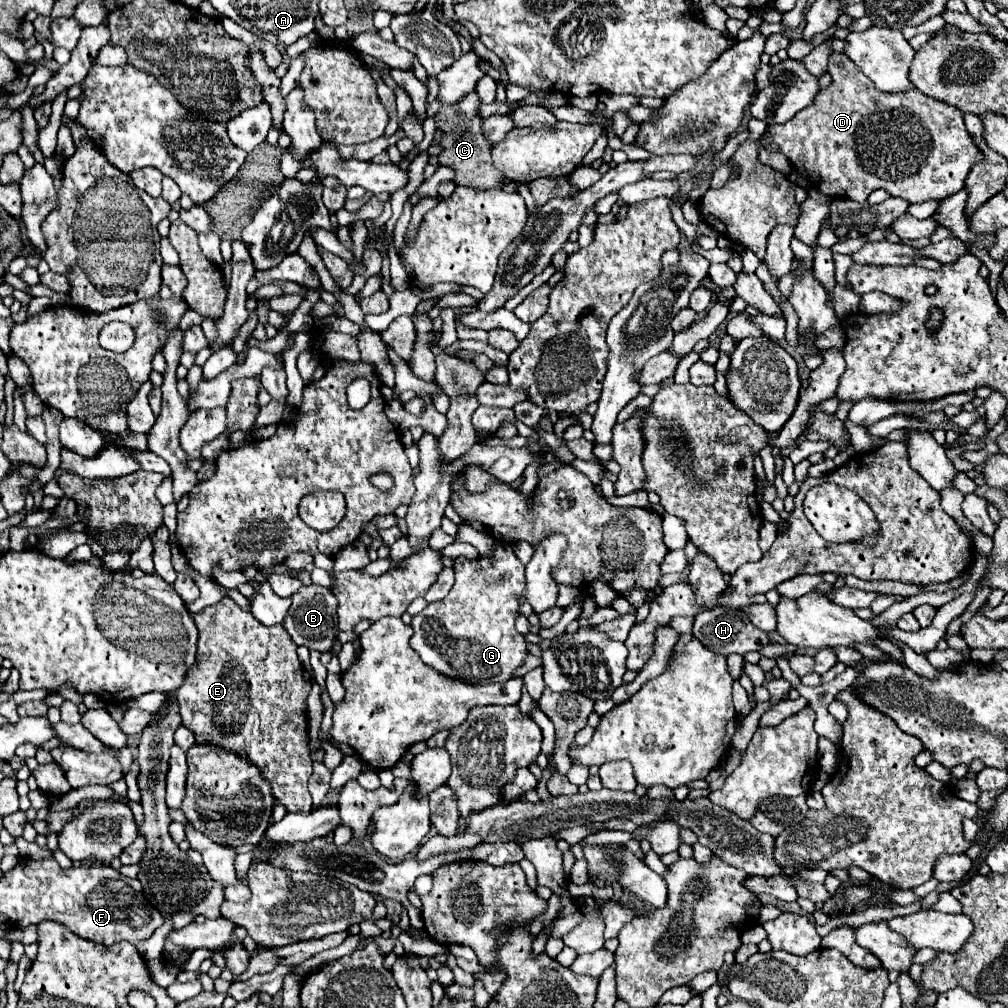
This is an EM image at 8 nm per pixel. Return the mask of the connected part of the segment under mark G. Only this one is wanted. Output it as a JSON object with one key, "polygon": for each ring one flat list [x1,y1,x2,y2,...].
{"polygon":[[496,542,494,558,476,558,464,560,454,558,454,586,448,596,438,604,428,604,426,610,412,618,414,636,410,640,412,648,420,654,424,664,434,668,440,674,452,676,456,680,468,684,496,684,506,682,510,674,524,662,526,658,526,640,514,628,514,620,518,618,518,596,524,594,524,564,516,558,512,546]]}

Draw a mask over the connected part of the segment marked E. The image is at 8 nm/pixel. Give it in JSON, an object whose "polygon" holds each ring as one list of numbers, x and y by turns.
{"polygon":[[228,596,194,614,194,622,198,628,196,662,188,670,184,684,176,690,182,724,194,732,196,744,236,752,246,762,258,766,264,780,270,782,276,804,282,804,286,812,308,814,312,810,312,796,306,784,312,774,312,760,308,752,308,720,304,706,312,684,304,680,296,644,288,640,288,632,284,632,282,624,270,628,260,624]]}

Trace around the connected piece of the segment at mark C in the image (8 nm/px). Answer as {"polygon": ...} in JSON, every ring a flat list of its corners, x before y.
{"polygon":[[476,92,468,94,460,104,438,110,438,114,434,116,436,128,442,132,442,138,436,142,436,146,440,148,438,162,440,162,440,166,448,166,454,170,452,182,456,186,492,190,492,188,500,188,500,186,508,184,508,178,504,176,504,172,500,172,492,164,492,158,490,158,492,142,488,142,482,132,482,116,478,116,478,112,480,112,480,100,478,100]]}

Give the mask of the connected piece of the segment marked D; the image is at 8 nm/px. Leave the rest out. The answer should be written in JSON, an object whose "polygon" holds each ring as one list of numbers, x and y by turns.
{"polygon":[[838,52,828,58,828,72,832,76,832,84,820,90,816,104,812,104,812,108,804,108,804,112,798,112,784,124,768,126,762,136,764,148,776,144,796,170,808,172,808,184,824,192,828,198,866,202,870,192,882,188,890,196,898,196,908,202,926,202,944,200,964,188,964,180,970,168,982,160,982,152,970,140,962,118,964,114,958,108,940,104,916,88,896,94,880,92,872,80,860,72,860,68,852,66,852,60]]}

